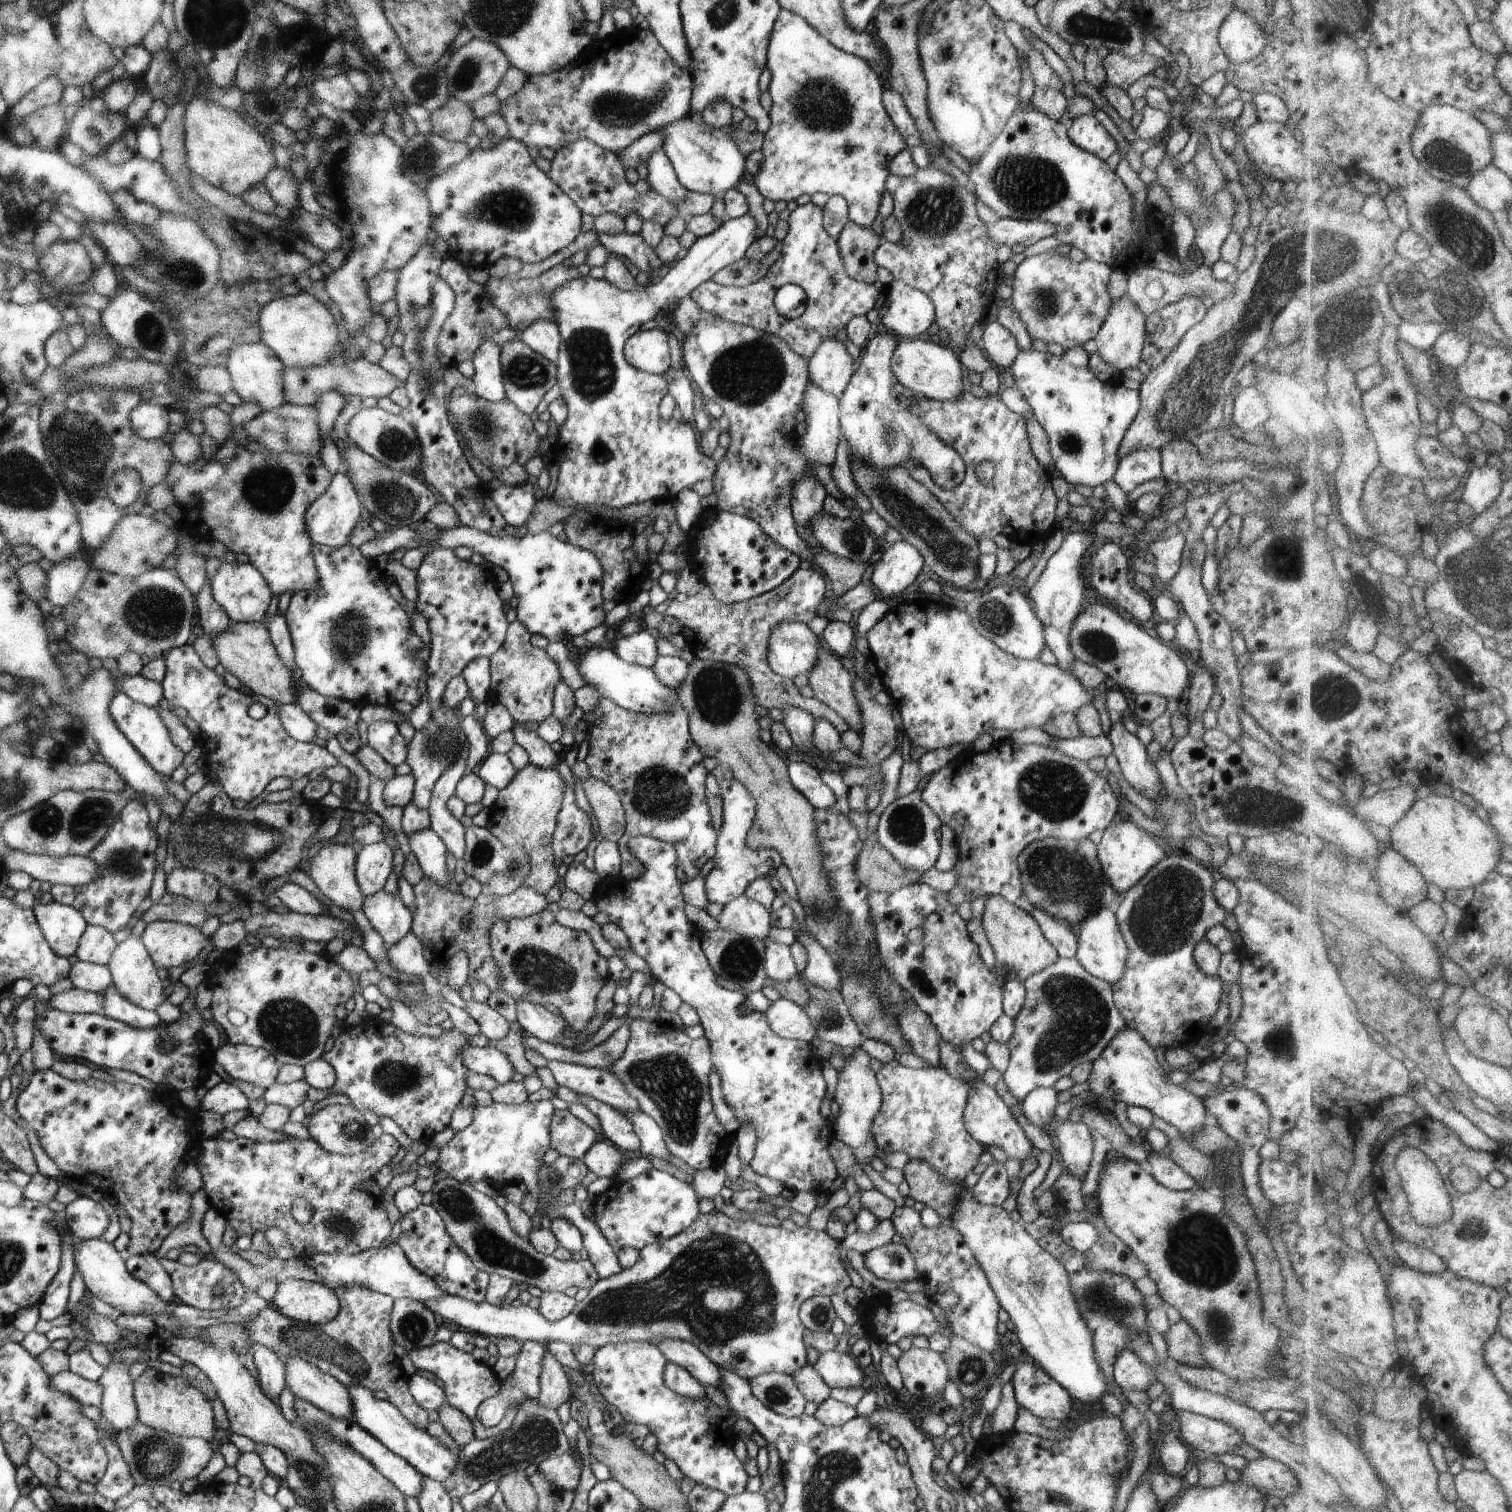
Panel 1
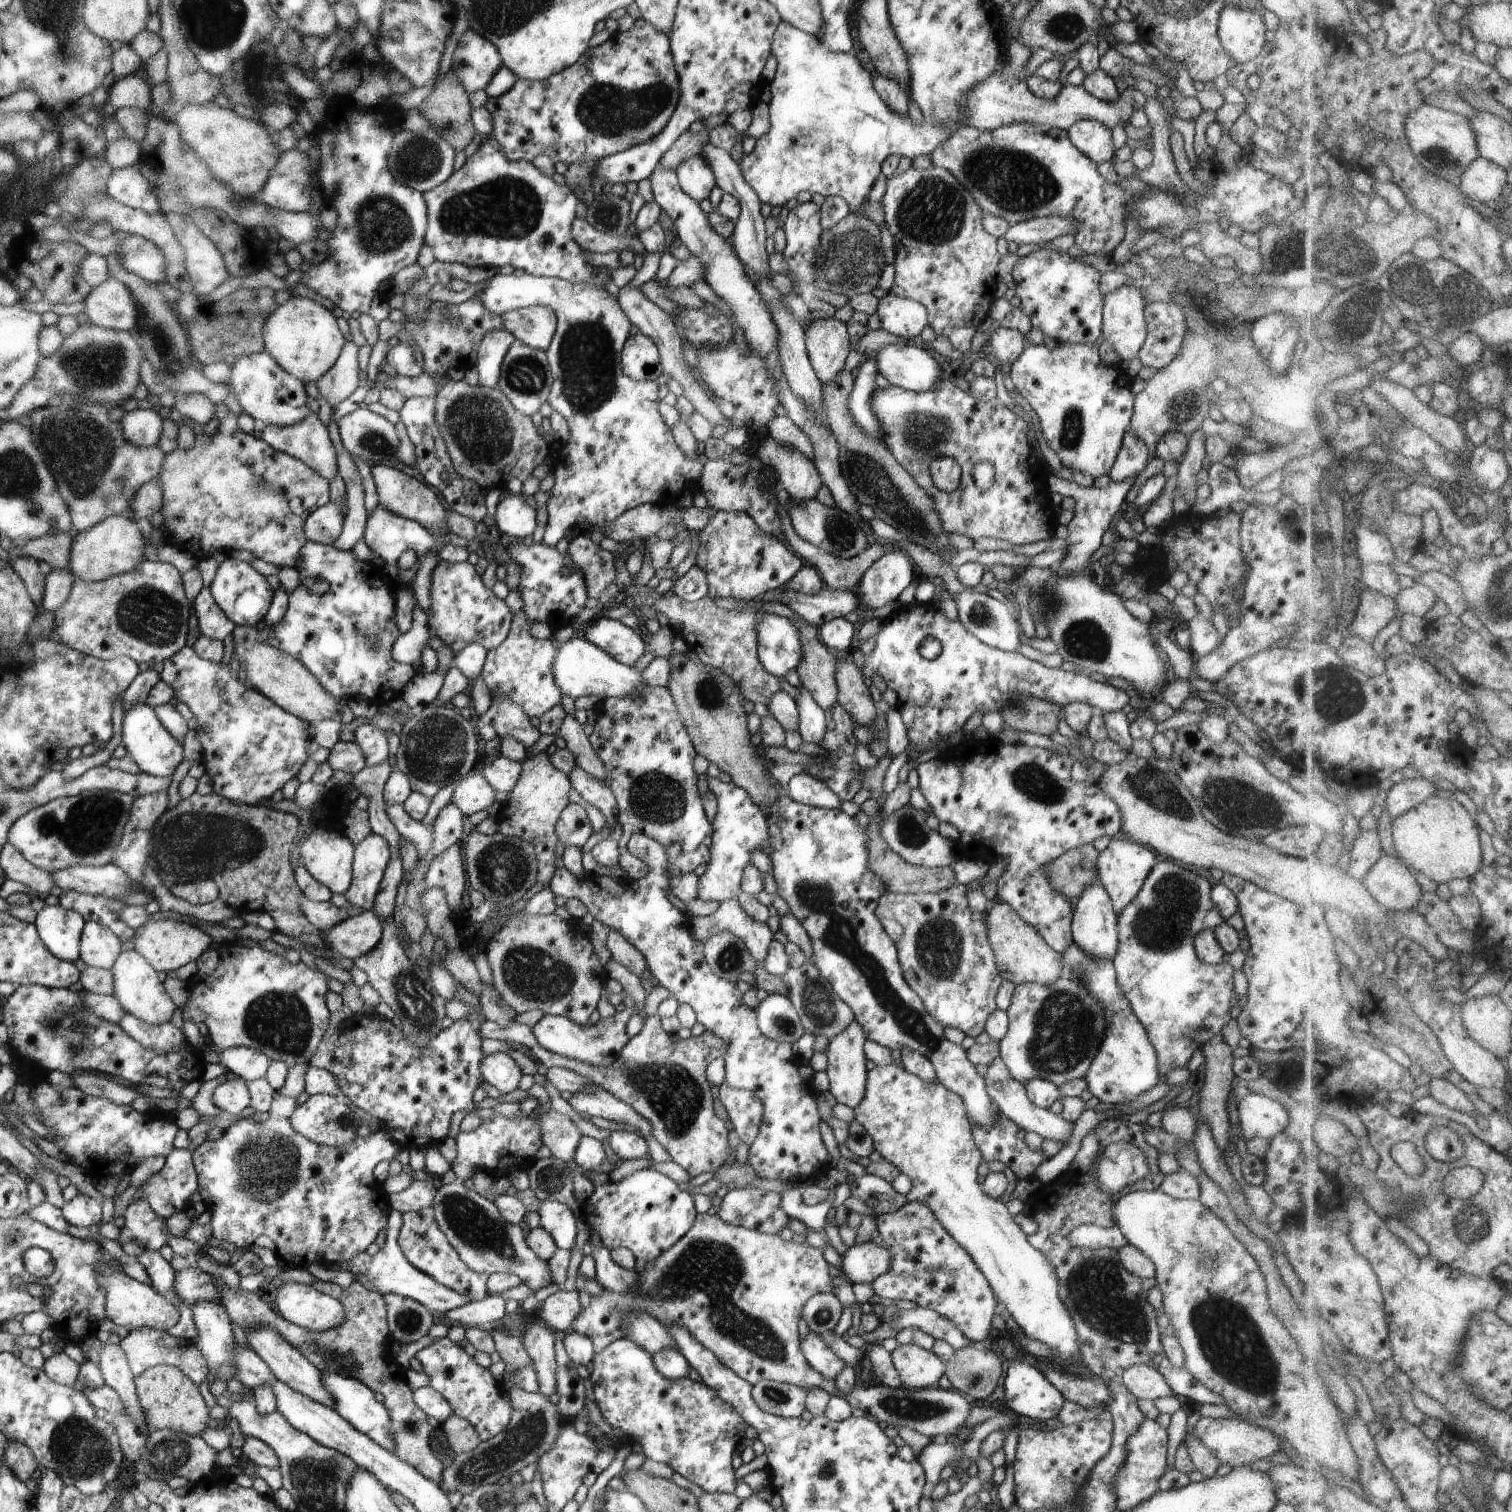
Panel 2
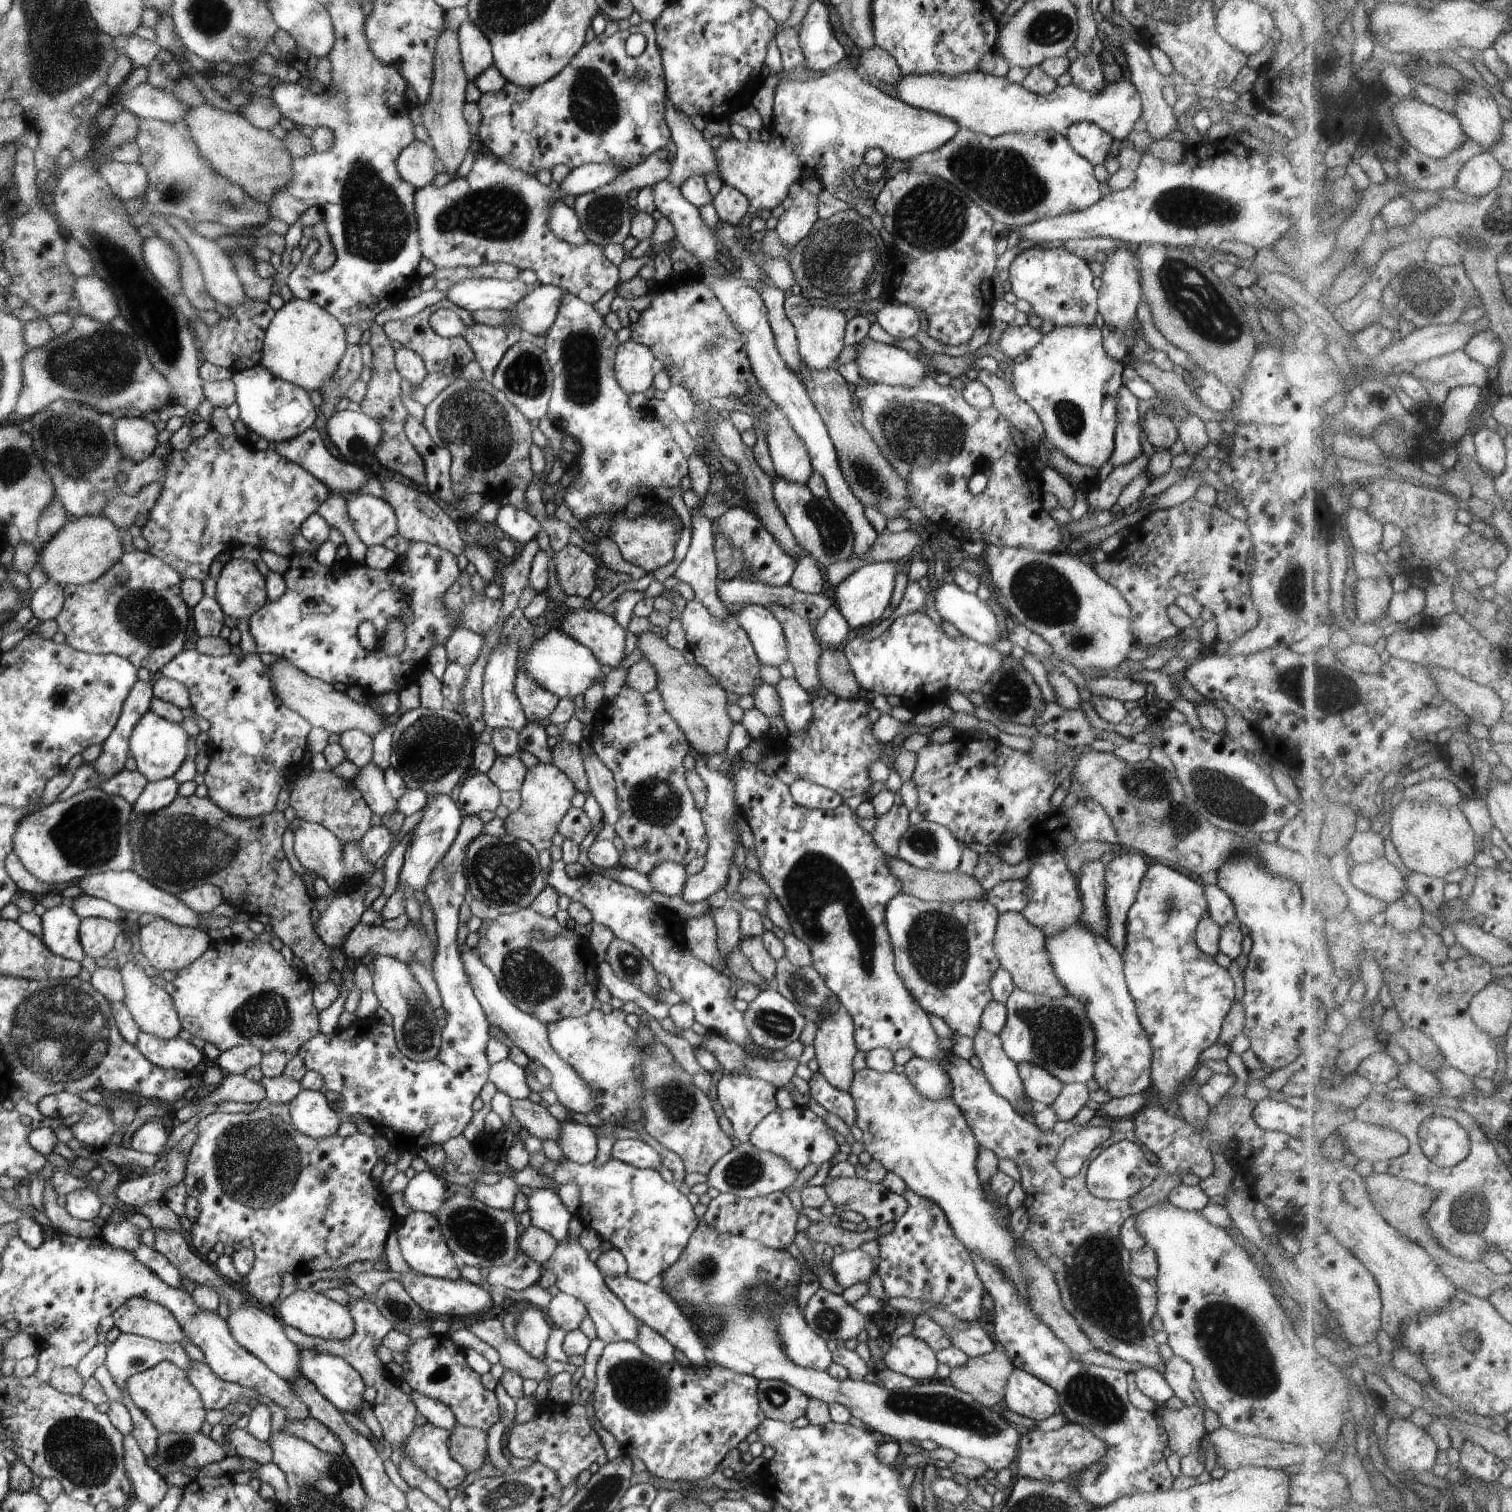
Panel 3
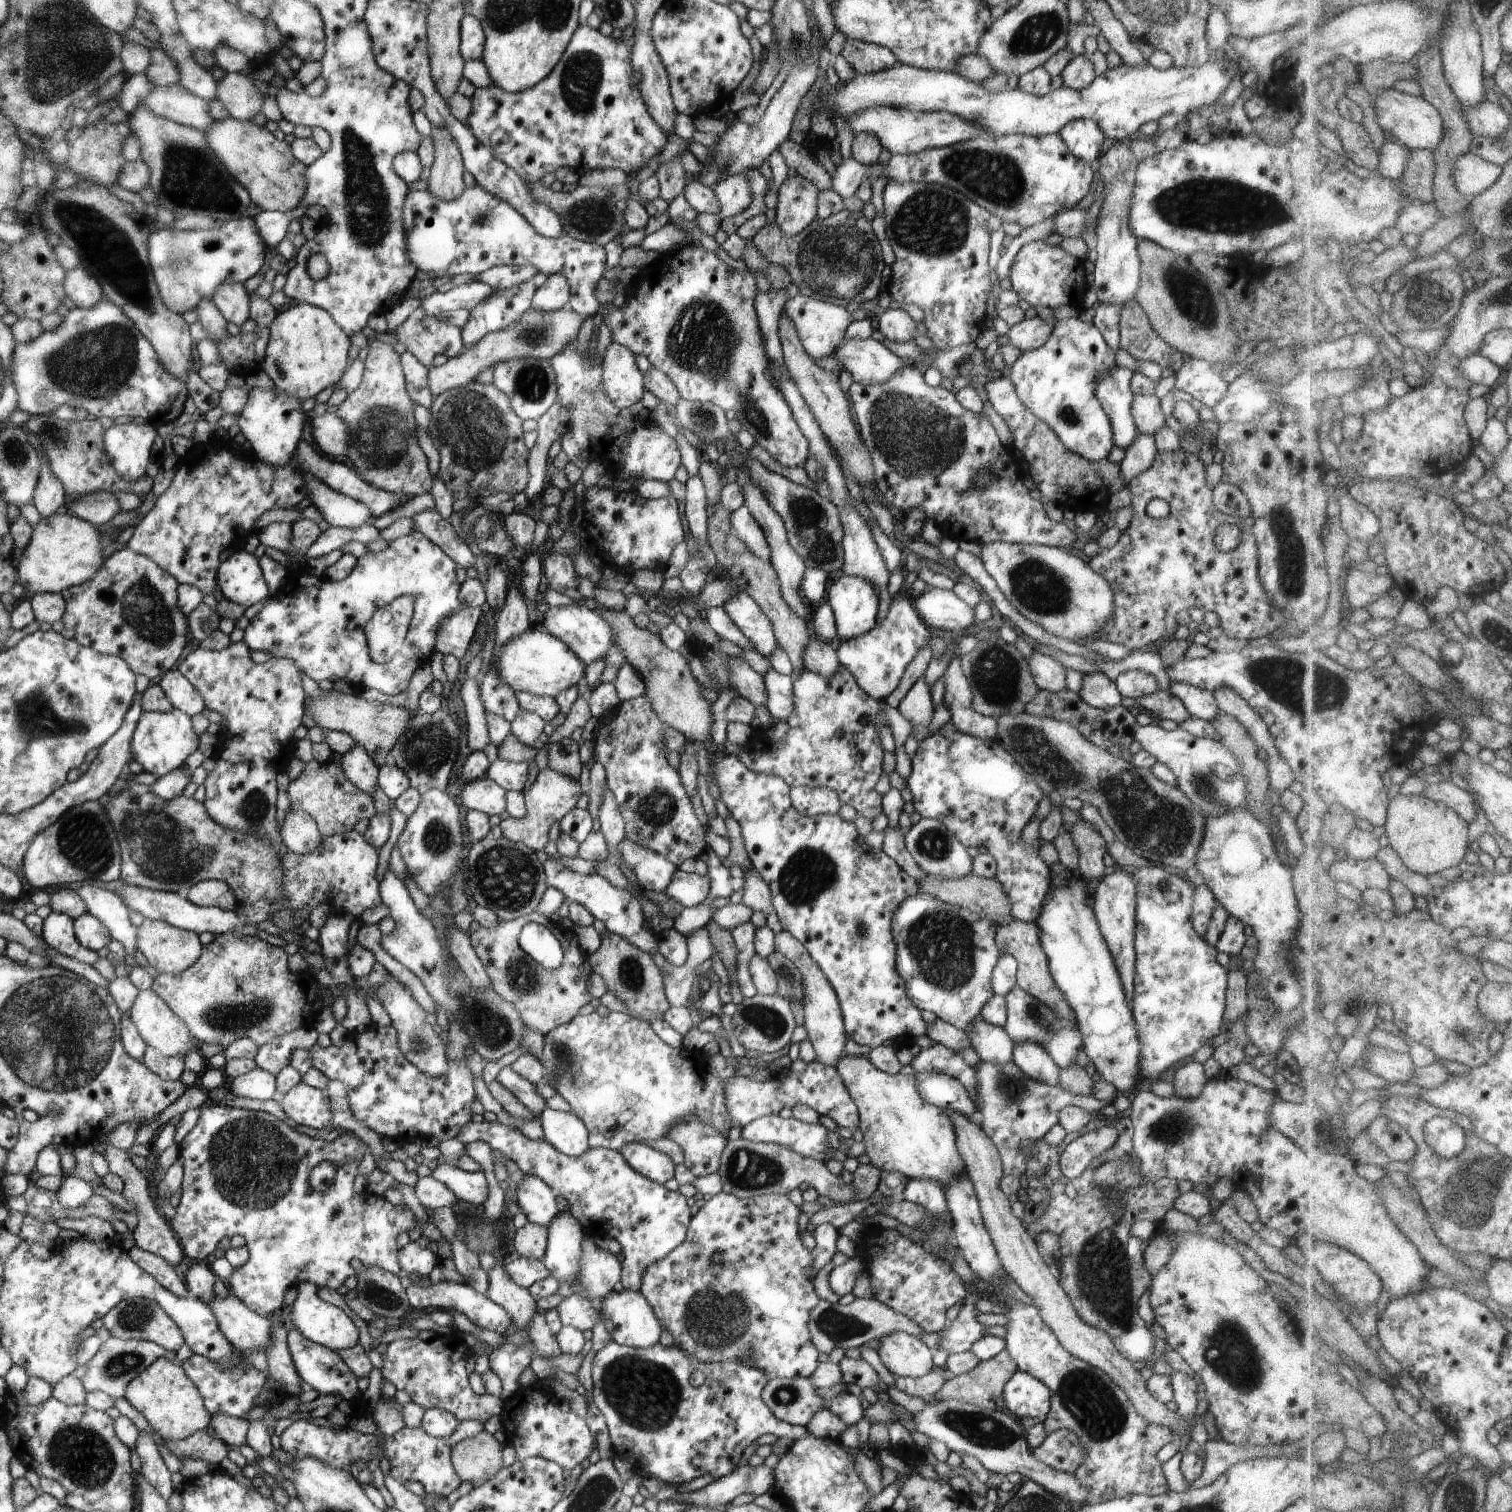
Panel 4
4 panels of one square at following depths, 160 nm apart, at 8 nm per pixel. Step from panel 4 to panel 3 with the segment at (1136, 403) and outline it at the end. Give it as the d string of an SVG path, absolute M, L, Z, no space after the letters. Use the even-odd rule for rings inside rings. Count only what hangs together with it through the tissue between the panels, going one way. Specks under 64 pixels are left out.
M1152 409L1146 412L1144 422L1141 423L1144 436L1154 448L1167 448L1179 438L1179 432L1175 422L1163 414Z

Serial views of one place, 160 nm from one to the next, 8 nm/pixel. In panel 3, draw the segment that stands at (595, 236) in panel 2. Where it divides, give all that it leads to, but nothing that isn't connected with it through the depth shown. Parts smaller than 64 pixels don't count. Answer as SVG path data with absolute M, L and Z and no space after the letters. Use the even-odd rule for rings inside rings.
M562 199L551 204L547 227L560 239L572 245L589 244L585 232L580 228L574 209Z

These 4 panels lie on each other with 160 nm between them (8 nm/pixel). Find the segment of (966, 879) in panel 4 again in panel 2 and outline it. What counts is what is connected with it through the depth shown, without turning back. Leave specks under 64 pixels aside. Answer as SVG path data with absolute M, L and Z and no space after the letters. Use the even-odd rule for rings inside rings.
M881 805L878 813L870 818L870 824L866 829L866 845L869 854L870 870L884 881L888 891L893 893L937 893L949 889L958 884L952 867L930 868L923 866L914 866L905 860L902 860L882 838L880 827L882 824Z

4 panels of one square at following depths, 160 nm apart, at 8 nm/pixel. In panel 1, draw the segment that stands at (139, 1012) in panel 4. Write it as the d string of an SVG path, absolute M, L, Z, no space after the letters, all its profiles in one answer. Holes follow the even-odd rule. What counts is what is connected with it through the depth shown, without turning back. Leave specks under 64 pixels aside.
M130 935L127 940L118 944L108 965L116 990L136 1006L147 1011L155 1011L156 1007L167 999L162 980L158 977L157 965L153 963L150 952L140 938Z

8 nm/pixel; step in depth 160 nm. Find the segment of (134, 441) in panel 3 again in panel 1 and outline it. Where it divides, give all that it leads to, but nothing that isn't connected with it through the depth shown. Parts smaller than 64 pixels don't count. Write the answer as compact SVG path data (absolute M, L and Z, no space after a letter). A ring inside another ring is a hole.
M139 404L130 416L133 431L143 439L162 439L170 432L170 420L174 420L172 407Z

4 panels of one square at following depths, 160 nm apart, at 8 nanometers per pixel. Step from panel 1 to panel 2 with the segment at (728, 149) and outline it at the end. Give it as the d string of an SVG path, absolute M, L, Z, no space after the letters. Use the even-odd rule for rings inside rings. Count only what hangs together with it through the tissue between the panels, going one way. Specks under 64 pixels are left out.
M699 154L680 163L675 171L680 188L698 202L708 199L712 188L717 186L714 173Z

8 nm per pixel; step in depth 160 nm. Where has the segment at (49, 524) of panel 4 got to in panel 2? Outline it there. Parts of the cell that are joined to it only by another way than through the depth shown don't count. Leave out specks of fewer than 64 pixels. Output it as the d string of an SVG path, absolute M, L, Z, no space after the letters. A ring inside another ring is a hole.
M114 515L112 518L108 518L104 520L102 523L98 523L97 526L94 526L92 528L89 528L88 531L82 531L82 532L72 532L73 539L71 540L71 551L70 551L70 558L67 560L67 568L69 572L74 575L75 577L79 577L82 580L85 581L101 581L116 575L121 575L130 571L133 571L134 568L136 568L138 565L142 564L144 560L146 560L144 556L144 549L145 546L148 544L147 542L144 542L144 538L142 538L142 534L140 534L140 530L136 528L136 522L134 522L134 519L130 518L130 516L123 516L123 515Z

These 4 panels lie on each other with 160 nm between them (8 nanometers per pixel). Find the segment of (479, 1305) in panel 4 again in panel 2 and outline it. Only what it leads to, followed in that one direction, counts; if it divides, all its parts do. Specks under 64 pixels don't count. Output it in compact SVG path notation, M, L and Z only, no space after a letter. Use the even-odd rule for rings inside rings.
M392 1209L389 1216L389 1227L385 1232L386 1239L384 1248L380 1249L374 1256L369 1255L366 1251L357 1254L351 1260L352 1264L350 1264L350 1266L352 1267L350 1268L350 1272L352 1272L356 1278L360 1274L365 1274L366 1278L369 1278L370 1282L375 1286L375 1290L383 1295L386 1293L399 1294L400 1296L419 1302L429 1311L438 1312L438 1314L446 1314L448 1311L472 1301L473 1298L470 1295L460 1294L444 1286L408 1262L397 1239L402 1223L401 1212Z

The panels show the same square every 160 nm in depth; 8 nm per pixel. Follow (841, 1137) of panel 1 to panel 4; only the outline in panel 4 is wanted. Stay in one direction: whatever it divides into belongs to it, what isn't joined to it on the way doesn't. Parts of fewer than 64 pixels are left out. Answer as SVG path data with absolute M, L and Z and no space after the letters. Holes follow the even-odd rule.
M782 931L775 935L774 945L776 951L788 958L788 961L791 961L802 974L805 987L802 999L802 1005L804 1005L803 1027L808 1033L809 1041L814 1046L815 1061L836 1068L842 1057L846 1056L845 1046L848 1040L836 992L832 989L830 982L828 982L818 964L815 964L815 961L808 955L806 948L794 936L791 936L787 931Z

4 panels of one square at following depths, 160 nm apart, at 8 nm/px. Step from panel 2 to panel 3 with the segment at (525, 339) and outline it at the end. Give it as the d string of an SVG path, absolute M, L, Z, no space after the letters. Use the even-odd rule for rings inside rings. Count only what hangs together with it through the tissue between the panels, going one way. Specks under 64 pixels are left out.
M538 284L512 309L477 310L472 313L476 323L501 325L514 323L536 337L546 336L556 320L565 291L556 285Z

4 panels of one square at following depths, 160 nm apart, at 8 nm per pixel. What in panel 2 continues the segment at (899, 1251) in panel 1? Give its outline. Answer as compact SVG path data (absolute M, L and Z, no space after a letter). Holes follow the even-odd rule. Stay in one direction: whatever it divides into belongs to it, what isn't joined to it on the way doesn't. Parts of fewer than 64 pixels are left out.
M866 1241L852 1245L841 1256L841 1271L853 1284L871 1283L890 1268L890 1261L889 1251Z

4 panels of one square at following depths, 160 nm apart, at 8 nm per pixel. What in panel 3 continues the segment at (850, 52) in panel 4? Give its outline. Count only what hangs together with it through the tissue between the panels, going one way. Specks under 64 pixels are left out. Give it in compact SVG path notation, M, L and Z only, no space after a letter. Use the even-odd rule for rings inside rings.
M860 48L858 58L858 64L860 64L867 72L867 75L871 79L876 80L878 84L884 82L884 84L888 84L888 86L894 86L903 75L896 59L883 48Z

